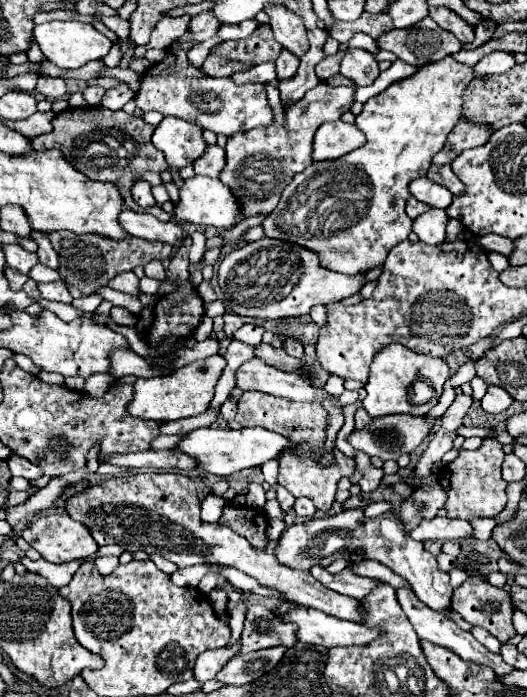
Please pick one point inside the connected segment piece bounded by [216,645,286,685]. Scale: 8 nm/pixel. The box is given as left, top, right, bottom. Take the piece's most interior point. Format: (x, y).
(242, 669)

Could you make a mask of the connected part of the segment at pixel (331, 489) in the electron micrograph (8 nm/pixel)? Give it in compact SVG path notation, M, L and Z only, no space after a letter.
M288 451L280 461L280 473L278 473L278 483L286 487L294 497L308 497L314 501L316 509L320 511L330 511L336 495L336 483L340 477L350 477L356 471L356 463L348 457L344 457L340 451L336 451L336 463L330 467L322 467L320 463L304 457L296 457L292 451Z

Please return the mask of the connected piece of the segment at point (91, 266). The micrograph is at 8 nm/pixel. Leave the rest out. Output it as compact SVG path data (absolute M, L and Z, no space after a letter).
M52 231L46 233L46 237L50 239L54 251L60 255L60 275L74 287L78 287L82 291L82 295L94 295L96 289L104 287L108 283L108 279L116 277L118 273L124 271L132 271L136 267L144 267L146 263L158 259L164 261L172 255L172 245L168 243L160 243L160 241L146 241L146 239L138 239L138 237L124 237L120 241L110 239L110 237L102 237L102 235L76 235L76 233L68 233L68 231Z

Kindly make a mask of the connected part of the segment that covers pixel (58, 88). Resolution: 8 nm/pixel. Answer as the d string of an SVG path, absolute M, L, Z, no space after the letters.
M40 77L36 91L54 101L54 99L60 99L66 95L66 83L60 77L56 77L56 79L54 77Z

